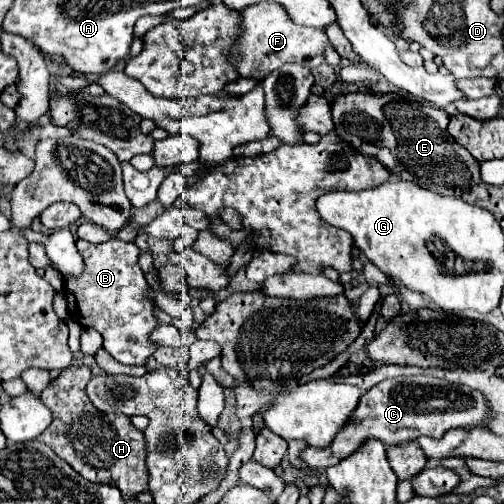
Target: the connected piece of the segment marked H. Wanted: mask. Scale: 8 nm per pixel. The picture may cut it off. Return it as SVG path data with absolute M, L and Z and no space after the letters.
M69 366L55 380L51 380L41 394L41 400L51 410L53 422L39 436L39 440L85 480L93 484L113 484L121 490L123 498L131 500L141 492L149 492L145 436L131 424L129 416L105 414L93 408L85 392L89 378L91 370L87 366Z

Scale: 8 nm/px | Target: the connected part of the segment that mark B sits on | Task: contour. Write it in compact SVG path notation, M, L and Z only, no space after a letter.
M77 240L85 268L79 276L63 276L69 314L83 328L93 328L103 336L103 348L121 364L145 366L149 356L159 348L151 342L151 332L159 326L153 302L147 298L149 284L139 266L139 248L133 242L109 240L91 244Z

